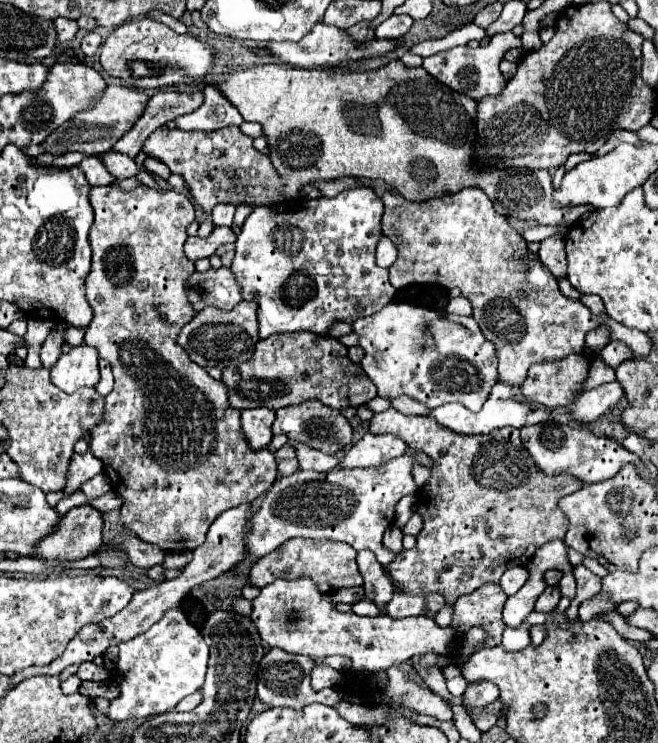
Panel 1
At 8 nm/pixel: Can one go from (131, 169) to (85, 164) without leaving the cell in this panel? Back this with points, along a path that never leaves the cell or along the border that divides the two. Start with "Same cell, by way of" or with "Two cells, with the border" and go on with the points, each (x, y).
Two cells, with the border (99, 156), (99, 158), (102, 160), (102, 163), (104, 164), (104, 167), (106, 167), (107, 172), (110, 173), (111, 176), (114, 176), (115, 179)

